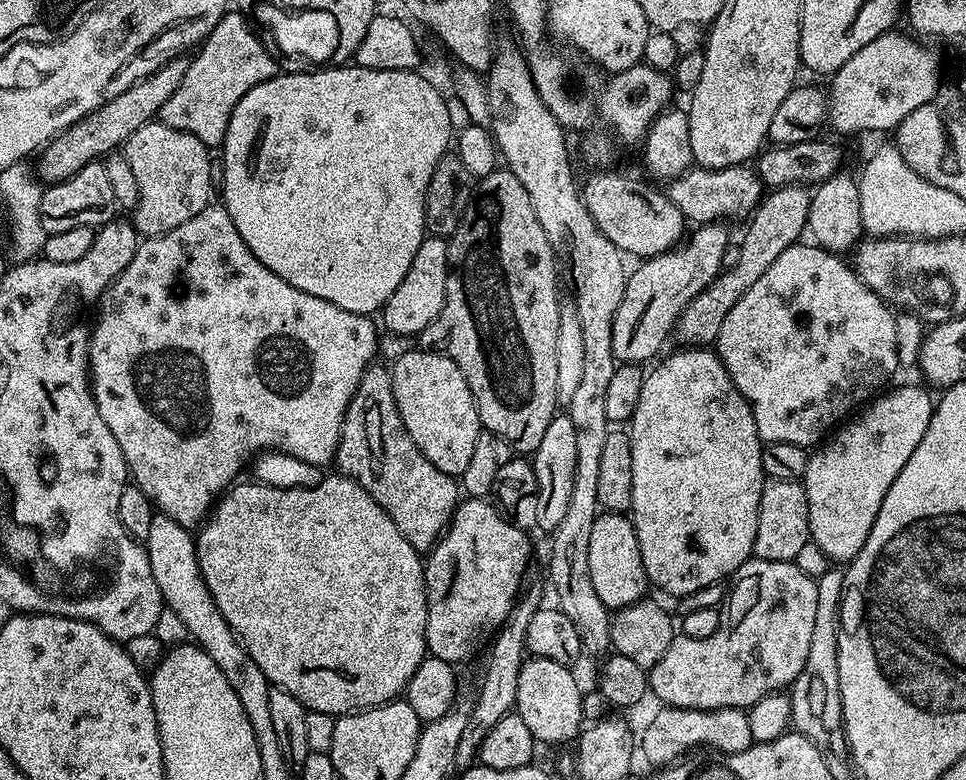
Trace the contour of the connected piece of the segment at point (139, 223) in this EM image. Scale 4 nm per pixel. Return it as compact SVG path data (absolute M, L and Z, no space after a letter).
M153 122L138 126L134 134L122 146L124 157L134 169L134 178L138 178L138 202L130 219L141 237L161 236L182 222L190 222L213 199L212 196L212 160L208 157L209 145L203 144L194 134L174 130L170 126Z

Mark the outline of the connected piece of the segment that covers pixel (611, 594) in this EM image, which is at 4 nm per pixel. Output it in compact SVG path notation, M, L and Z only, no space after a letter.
M601 511L590 529L590 582L594 582L594 591L610 610L625 608L649 595L650 581L646 574L646 566L642 562L636 528L623 512Z

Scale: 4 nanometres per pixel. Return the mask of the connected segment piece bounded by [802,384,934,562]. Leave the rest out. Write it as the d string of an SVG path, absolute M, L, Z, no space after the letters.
M904 384L893 392L885 391L877 395L867 407L857 411L847 423L837 427L823 441L822 447L816 450L821 452L813 451L809 455L802 481L808 503L808 535L811 543L817 544L829 561L850 562L858 550L862 550L870 534L870 526L874 526L874 518L878 518L878 510L882 510L882 498L886 498L886 490L894 486L894 478L902 474L902 466L906 466L906 462L910 462L910 454L918 450L918 442L922 442L922 434L926 434L926 426L930 426L934 407L933 393L927 387L924 388L916 384Z

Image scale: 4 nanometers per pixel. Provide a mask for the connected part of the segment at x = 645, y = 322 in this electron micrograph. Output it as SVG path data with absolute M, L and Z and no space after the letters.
M713 222L693 227L687 239L676 247L657 256L641 259L637 268L631 269L626 282L626 294L622 294L622 302L618 302L618 314L614 314L612 340L617 362L644 366L647 360L655 361L665 351L664 343L668 336L670 340L673 335L686 306L698 298L698 294L702 294L702 290L706 290L706 286L710 286L710 282L714 282L725 267L728 232L724 226L723 223Z

